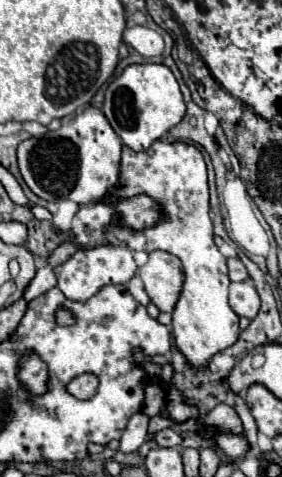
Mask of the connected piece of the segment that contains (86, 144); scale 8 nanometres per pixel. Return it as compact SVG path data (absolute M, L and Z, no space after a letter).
M85 108L57 130L41 138L27 138L17 148L19 172L25 184L43 200L73 200L87 204L105 196L119 180L123 142L99 108Z

